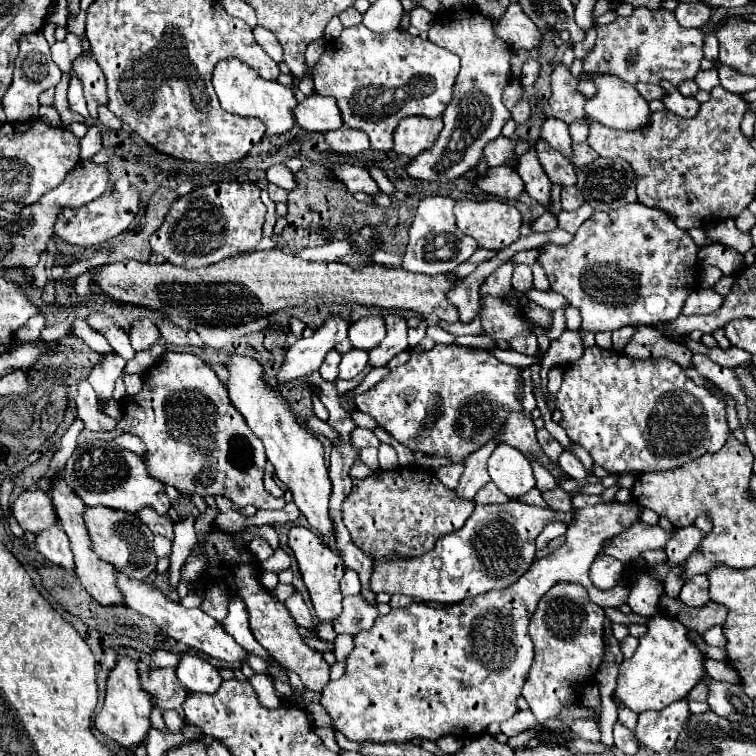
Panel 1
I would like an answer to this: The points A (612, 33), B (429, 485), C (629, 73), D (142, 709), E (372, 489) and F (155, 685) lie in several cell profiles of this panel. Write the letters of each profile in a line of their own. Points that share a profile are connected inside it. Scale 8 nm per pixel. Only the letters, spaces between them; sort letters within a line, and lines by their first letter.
A C
B E
D
F

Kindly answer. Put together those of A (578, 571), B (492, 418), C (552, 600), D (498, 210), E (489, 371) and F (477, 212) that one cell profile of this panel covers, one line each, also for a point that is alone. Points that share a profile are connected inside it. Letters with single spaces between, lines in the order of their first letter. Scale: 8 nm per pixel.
A
B E
C
D F

